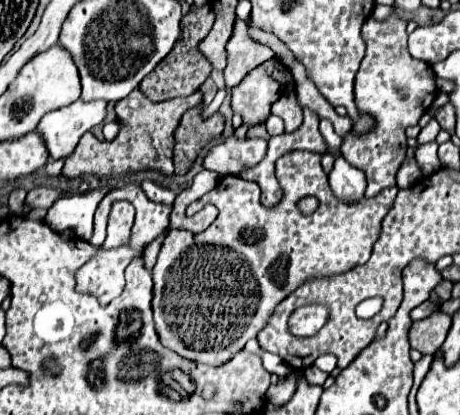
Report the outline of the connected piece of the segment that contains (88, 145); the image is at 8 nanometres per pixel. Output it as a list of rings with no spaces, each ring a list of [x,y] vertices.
[[[137,88],[127,98],[117,104],[117,120],[121,122],[121,130],[115,140],[101,142],[91,132],[86,132],[77,144],[75,152],[65,160],[63,174],[69,178],[77,178],[83,174],[95,176],[117,176],[137,170],[159,170],[163,174],[173,174],[173,132],[179,126],[181,116],[203,102],[203,95],[198,90],[189,97],[178,97],[167,102],[153,104],[143,92]]]

